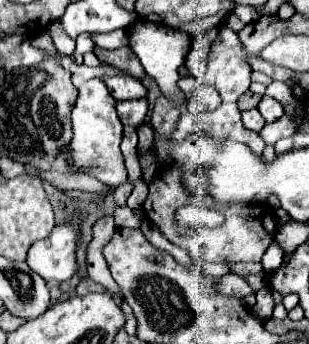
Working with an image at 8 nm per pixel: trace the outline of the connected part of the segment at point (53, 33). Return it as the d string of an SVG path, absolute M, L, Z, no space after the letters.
M56 19L56 21L48 27L48 35L52 37L52 43L54 43L54 47L56 47L60 53L64 53L64 55L67 56L74 53L76 41L70 39L70 37L64 33L60 19Z

